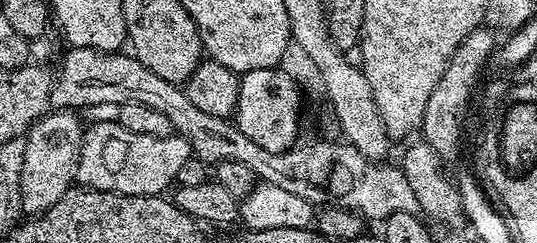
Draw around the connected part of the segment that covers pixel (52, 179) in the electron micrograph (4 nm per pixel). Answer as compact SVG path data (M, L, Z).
M52 110L42 115L23 137L24 157L20 160L20 208L25 217L41 216L62 194L73 187L76 179L76 163L80 157L80 144L85 129L75 111Z

